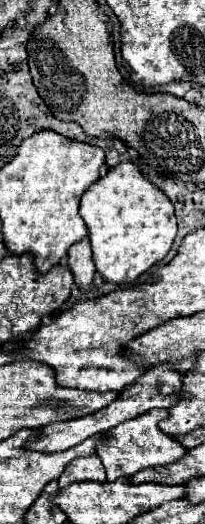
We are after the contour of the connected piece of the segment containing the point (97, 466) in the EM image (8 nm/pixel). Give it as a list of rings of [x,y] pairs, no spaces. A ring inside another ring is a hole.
[[[89,455],[89,457],[81,457],[81,459],[73,459],[65,471],[59,477],[59,487],[67,487],[69,483],[75,481],[99,481],[105,483],[105,469],[101,459],[97,459],[97,455]]]

